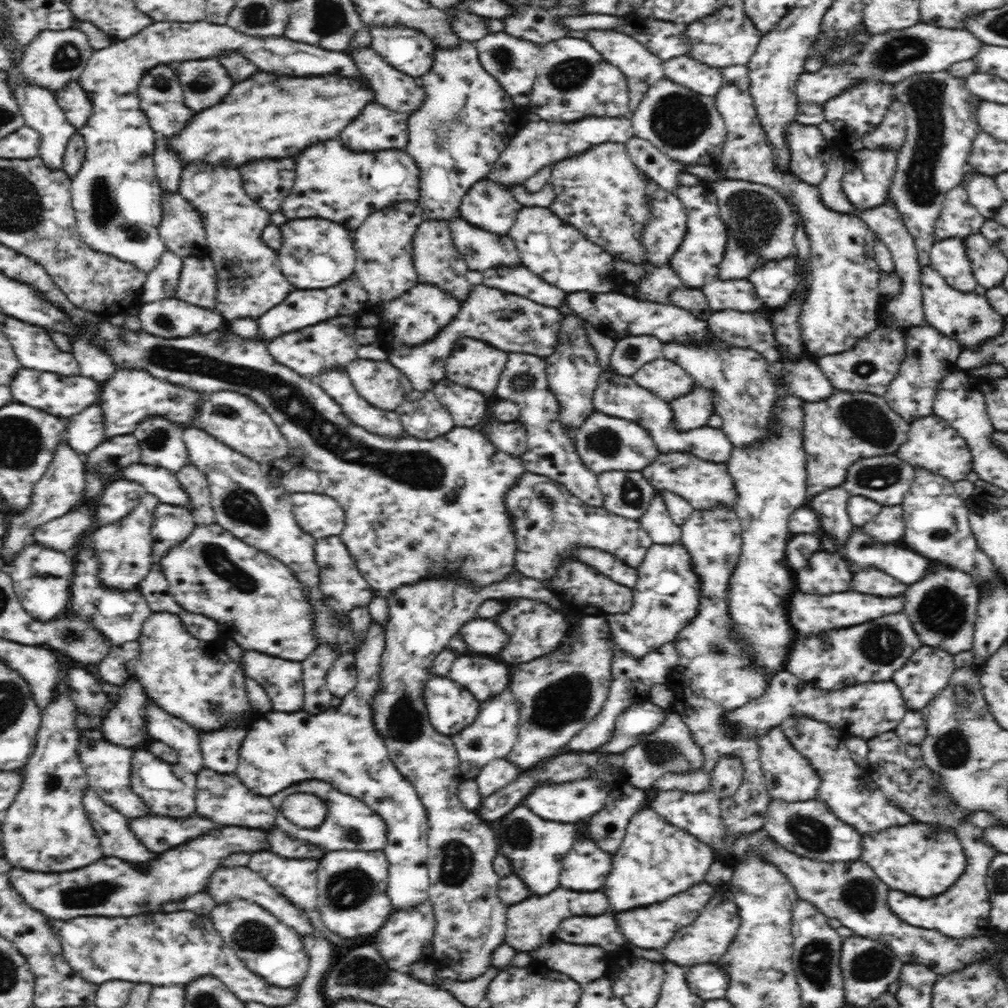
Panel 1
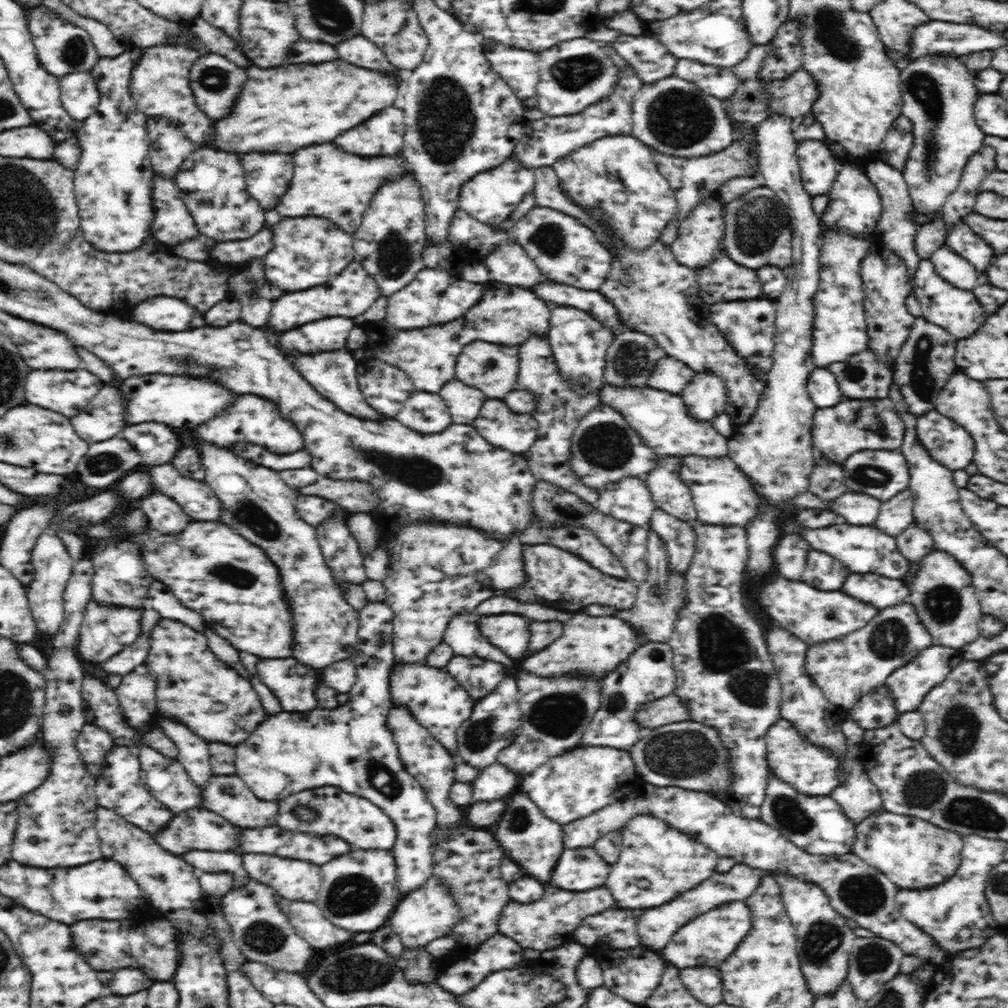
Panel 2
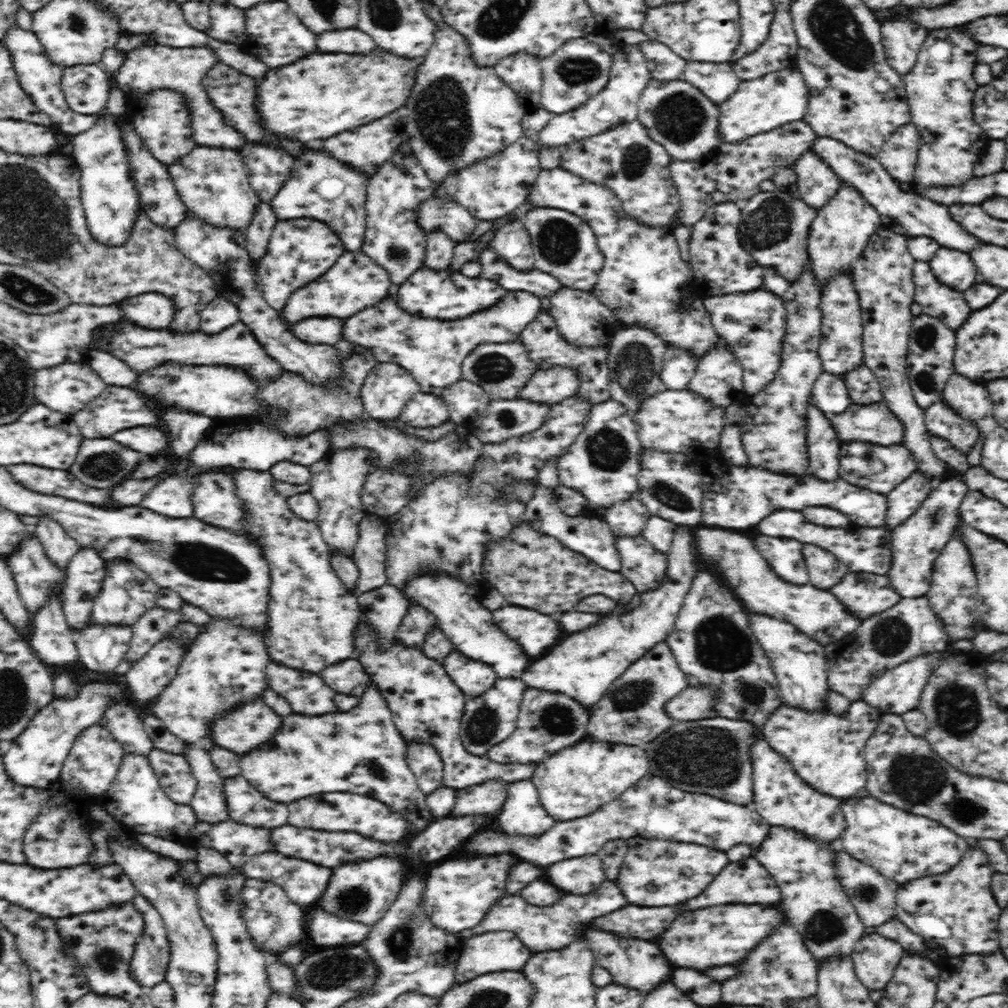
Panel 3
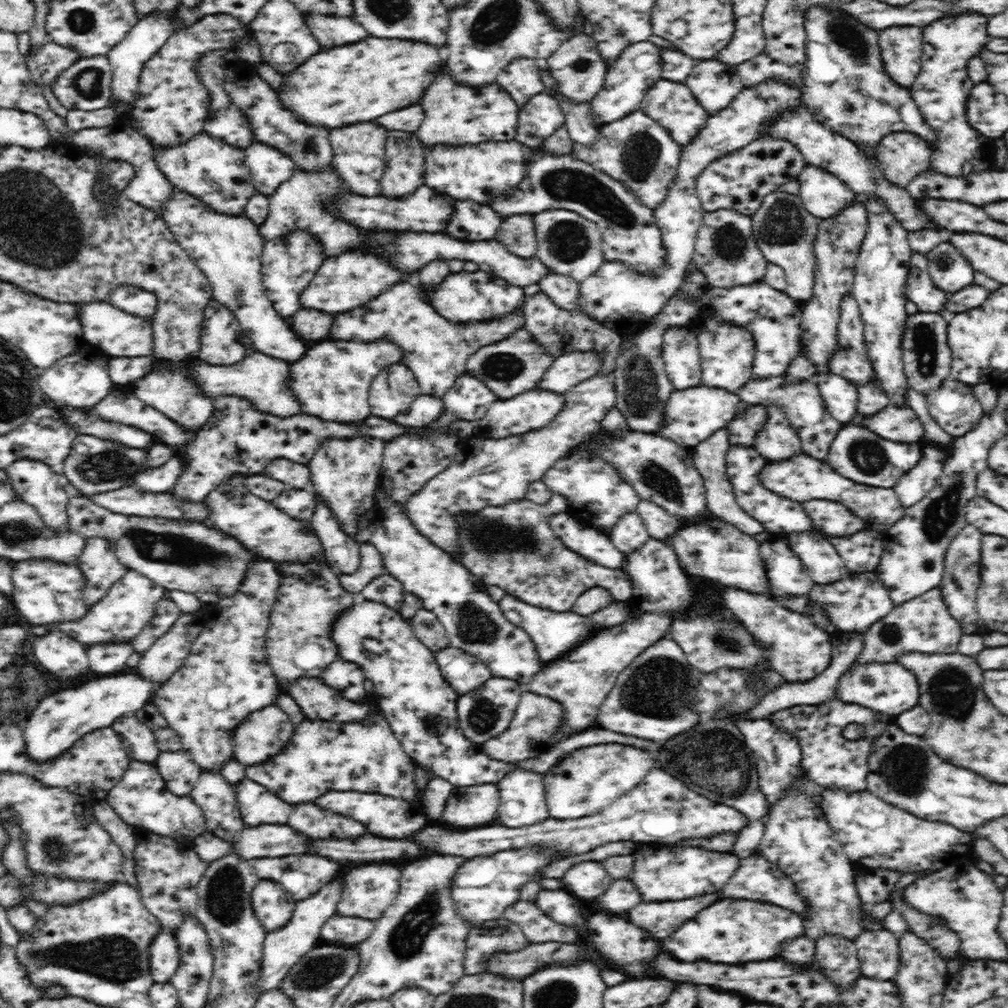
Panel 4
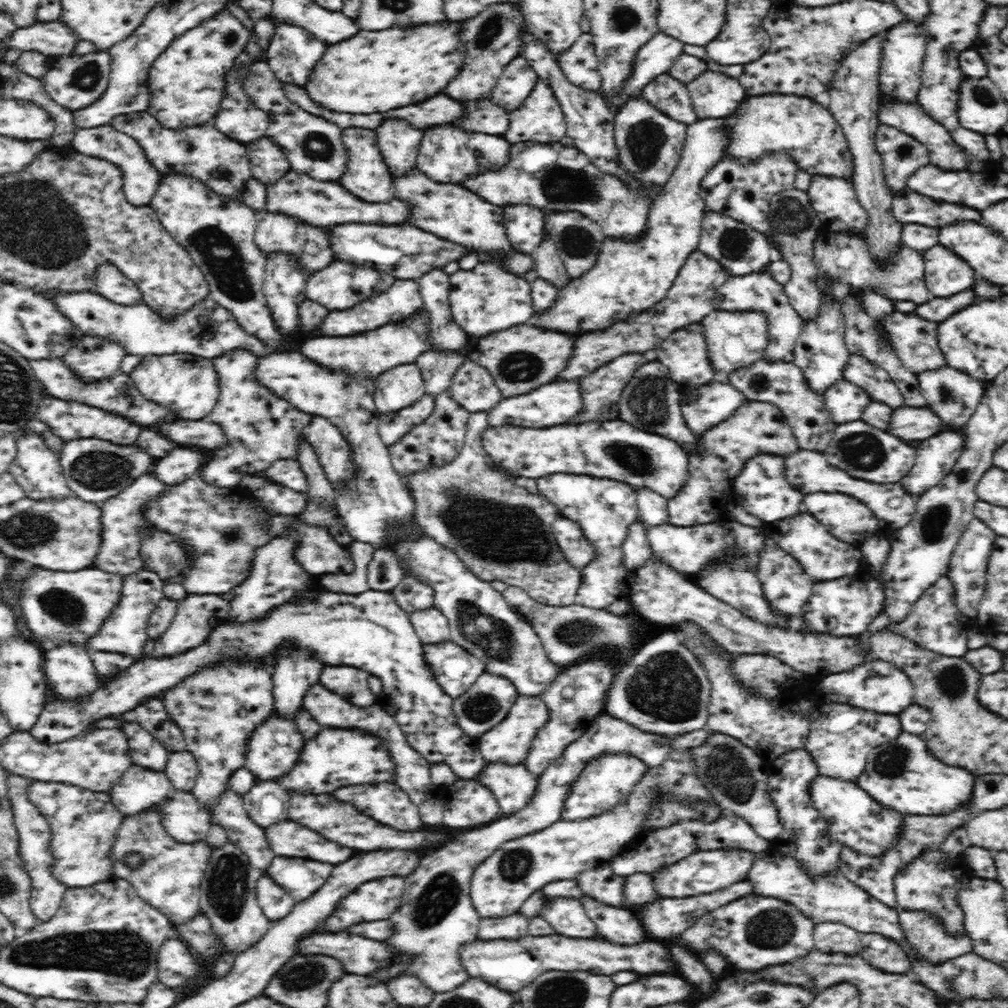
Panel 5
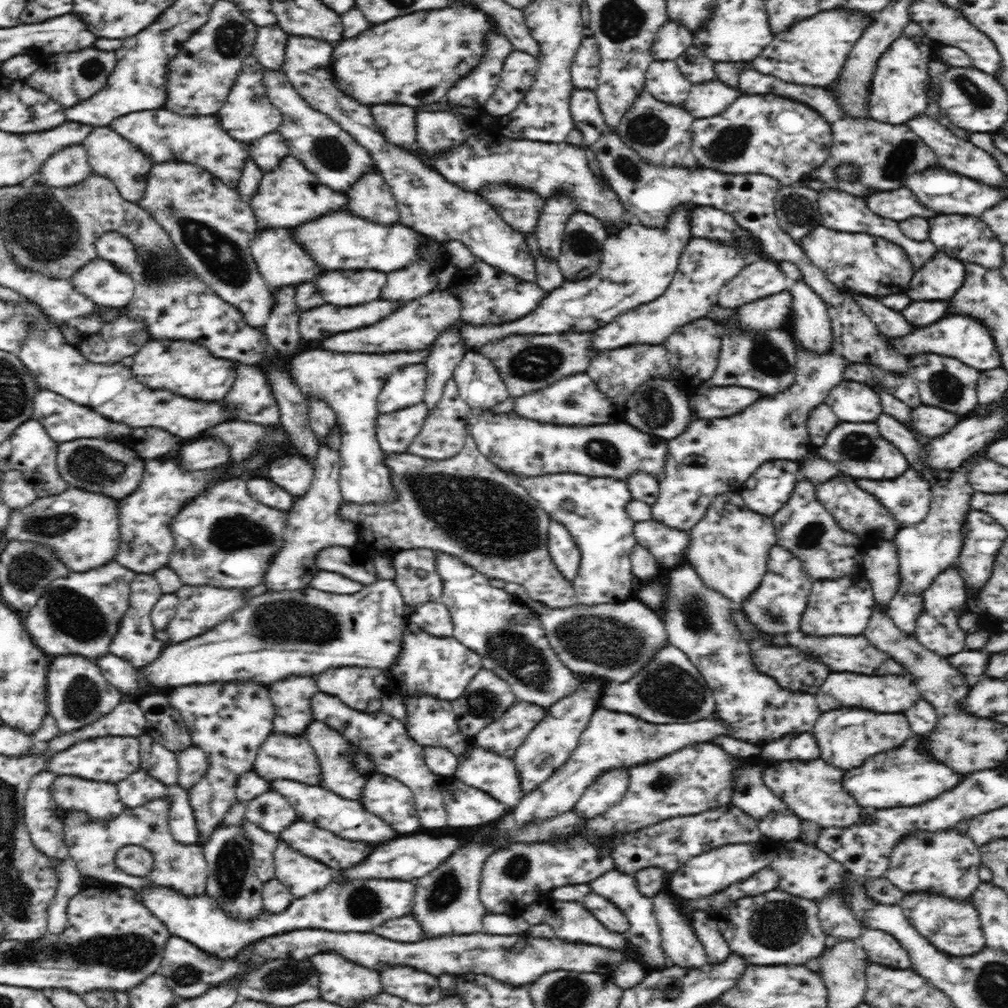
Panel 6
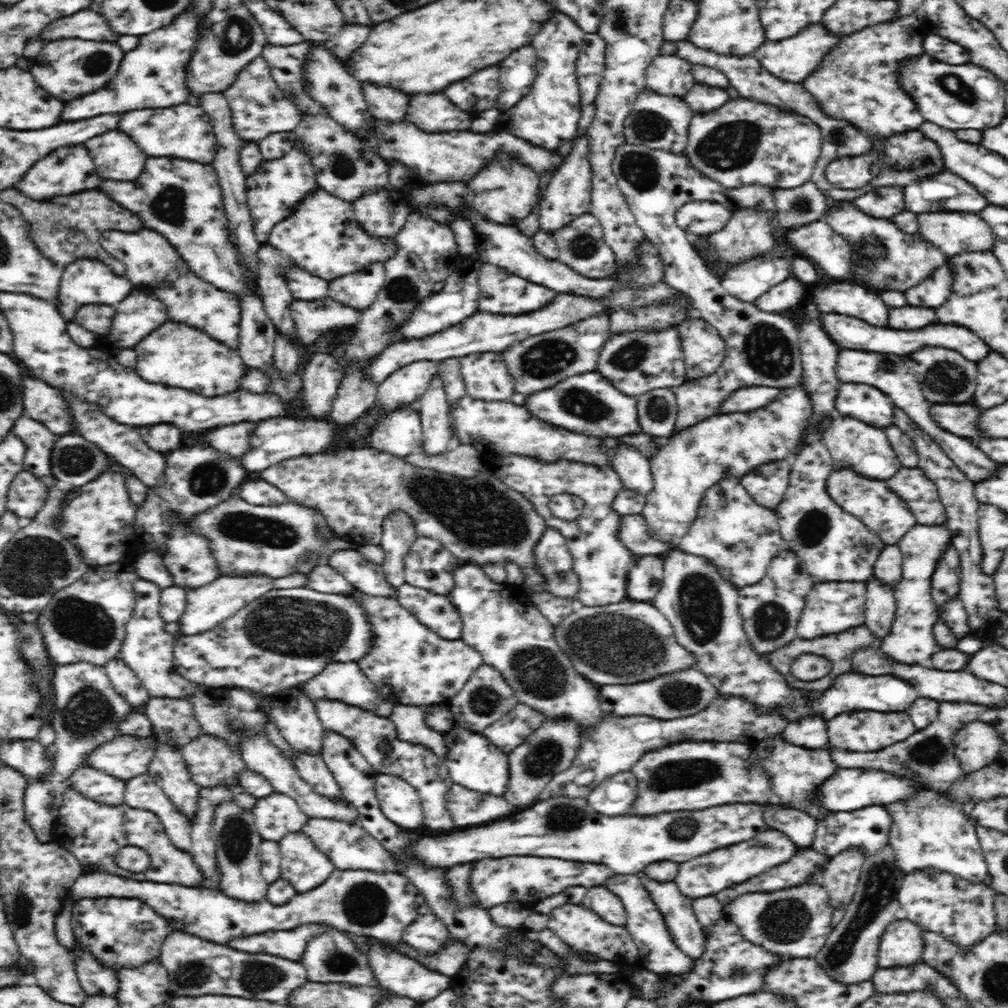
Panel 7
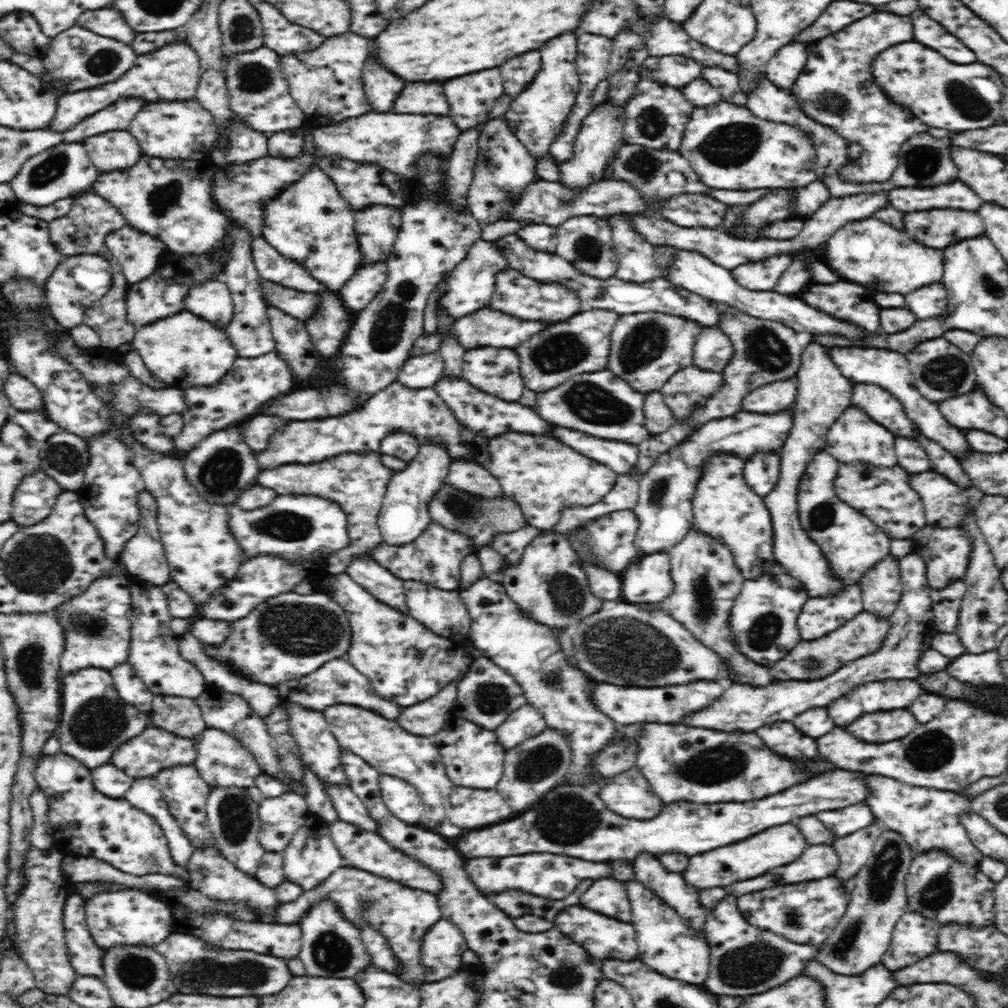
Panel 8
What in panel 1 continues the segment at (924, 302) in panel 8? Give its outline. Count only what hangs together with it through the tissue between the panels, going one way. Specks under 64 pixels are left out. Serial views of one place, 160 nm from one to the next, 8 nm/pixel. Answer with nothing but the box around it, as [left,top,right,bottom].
[930,237,977,293]

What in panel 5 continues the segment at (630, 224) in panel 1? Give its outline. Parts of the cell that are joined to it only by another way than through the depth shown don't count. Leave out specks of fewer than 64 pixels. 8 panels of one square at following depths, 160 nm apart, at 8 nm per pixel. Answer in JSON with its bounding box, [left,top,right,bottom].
[614,95,687,187]

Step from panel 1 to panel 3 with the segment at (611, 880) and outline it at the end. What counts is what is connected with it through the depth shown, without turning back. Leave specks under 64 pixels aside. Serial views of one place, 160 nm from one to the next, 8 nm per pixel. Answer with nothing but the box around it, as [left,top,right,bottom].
[616,836,728,906]

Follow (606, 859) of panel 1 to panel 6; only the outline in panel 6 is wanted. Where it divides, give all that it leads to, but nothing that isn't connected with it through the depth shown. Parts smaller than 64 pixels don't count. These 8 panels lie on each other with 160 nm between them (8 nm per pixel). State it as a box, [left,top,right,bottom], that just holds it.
[590,870,672,968]

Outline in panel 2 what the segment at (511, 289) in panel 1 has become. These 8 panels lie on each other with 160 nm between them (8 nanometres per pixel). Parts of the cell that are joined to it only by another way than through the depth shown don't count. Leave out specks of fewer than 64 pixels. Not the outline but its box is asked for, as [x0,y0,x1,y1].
[484,239,547,290]

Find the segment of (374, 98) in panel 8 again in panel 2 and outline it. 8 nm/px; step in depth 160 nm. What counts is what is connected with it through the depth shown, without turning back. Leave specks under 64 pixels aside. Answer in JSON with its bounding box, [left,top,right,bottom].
[351,171,427,298]

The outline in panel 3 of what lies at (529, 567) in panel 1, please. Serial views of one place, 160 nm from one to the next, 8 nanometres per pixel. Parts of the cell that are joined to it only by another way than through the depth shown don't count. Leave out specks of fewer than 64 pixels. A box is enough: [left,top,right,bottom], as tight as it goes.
[615,534,667,592]

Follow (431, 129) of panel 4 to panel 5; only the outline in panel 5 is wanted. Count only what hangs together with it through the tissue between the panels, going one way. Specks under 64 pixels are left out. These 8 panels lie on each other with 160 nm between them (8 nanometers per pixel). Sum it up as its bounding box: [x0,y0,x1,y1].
[451,99,510,137]

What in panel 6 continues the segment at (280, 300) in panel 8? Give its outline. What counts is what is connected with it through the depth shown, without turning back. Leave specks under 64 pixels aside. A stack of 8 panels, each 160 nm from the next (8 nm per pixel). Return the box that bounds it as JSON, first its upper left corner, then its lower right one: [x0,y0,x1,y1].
[299,300,400,340]

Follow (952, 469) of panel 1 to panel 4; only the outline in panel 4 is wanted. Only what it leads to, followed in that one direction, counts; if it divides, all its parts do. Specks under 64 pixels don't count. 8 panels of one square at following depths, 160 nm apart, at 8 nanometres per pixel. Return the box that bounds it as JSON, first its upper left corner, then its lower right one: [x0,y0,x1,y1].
[926,378,985,437]

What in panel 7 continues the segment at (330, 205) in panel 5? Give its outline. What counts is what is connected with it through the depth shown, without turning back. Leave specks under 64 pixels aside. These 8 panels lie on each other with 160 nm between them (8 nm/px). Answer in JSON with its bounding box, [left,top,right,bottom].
[245,144,319,243]

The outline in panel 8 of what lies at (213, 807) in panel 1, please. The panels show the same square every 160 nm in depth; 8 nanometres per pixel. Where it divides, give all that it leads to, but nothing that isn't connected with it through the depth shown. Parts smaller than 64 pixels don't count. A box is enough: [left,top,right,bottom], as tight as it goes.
[257,790,311,853]

